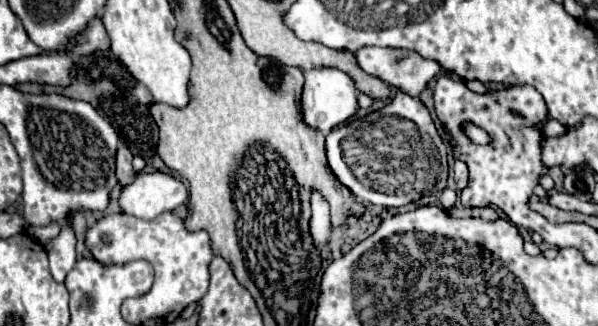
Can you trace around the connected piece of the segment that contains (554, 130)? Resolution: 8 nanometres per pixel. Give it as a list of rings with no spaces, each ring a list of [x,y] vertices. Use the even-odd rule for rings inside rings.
[[[548,118],[548,120],[542,124],[542,134],[544,134],[544,136],[556,138],[556,136],[564,136],[564,132],[566,132],[566,128],[564,128],[560,122],[556,122],[554,118]]]

